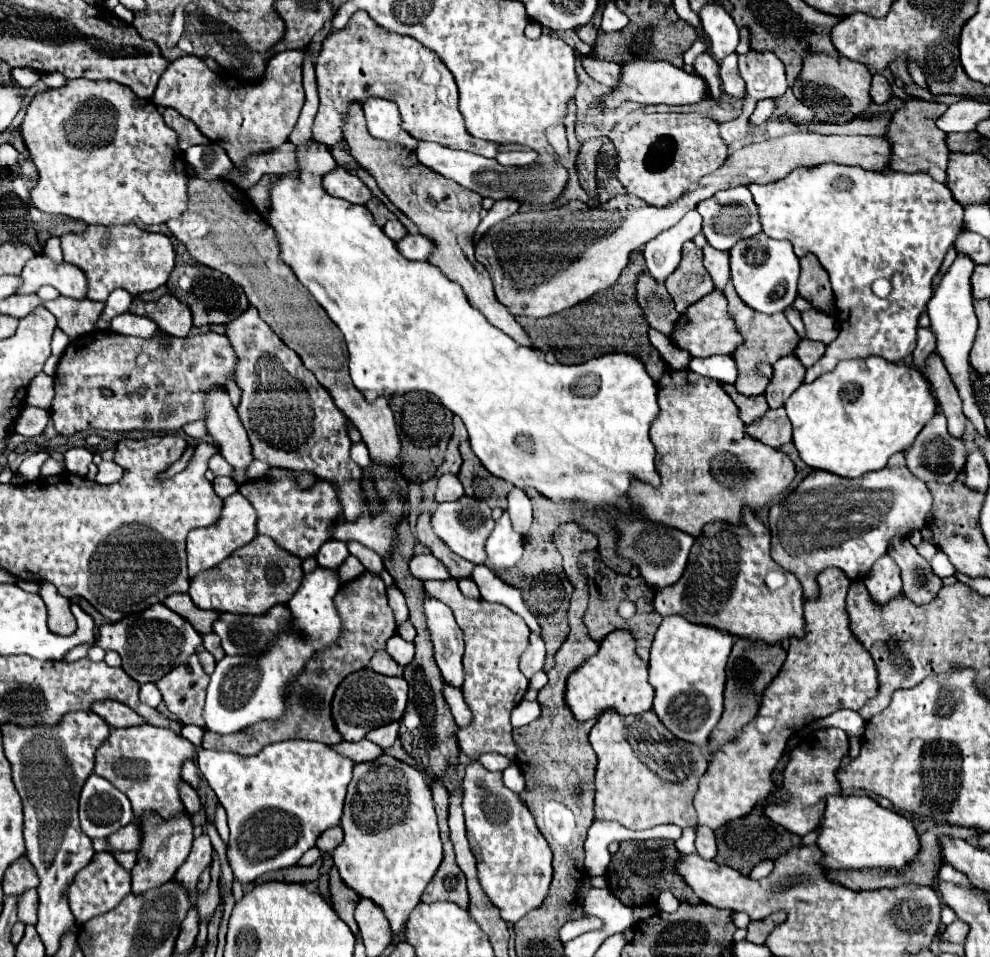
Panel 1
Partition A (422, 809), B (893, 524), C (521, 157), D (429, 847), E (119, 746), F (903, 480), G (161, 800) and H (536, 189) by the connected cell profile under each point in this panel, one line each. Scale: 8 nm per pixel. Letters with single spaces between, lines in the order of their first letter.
A D
B F
C
E G
H

